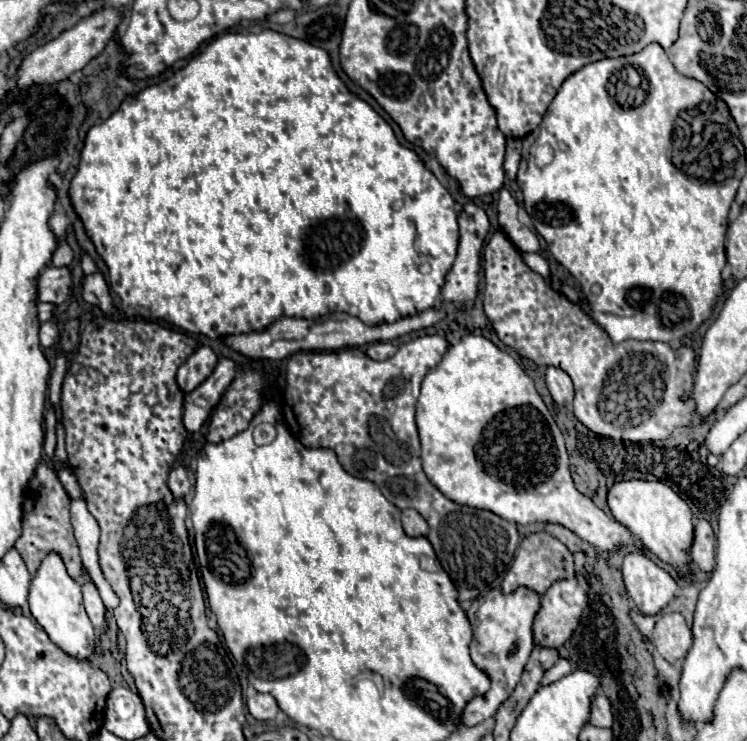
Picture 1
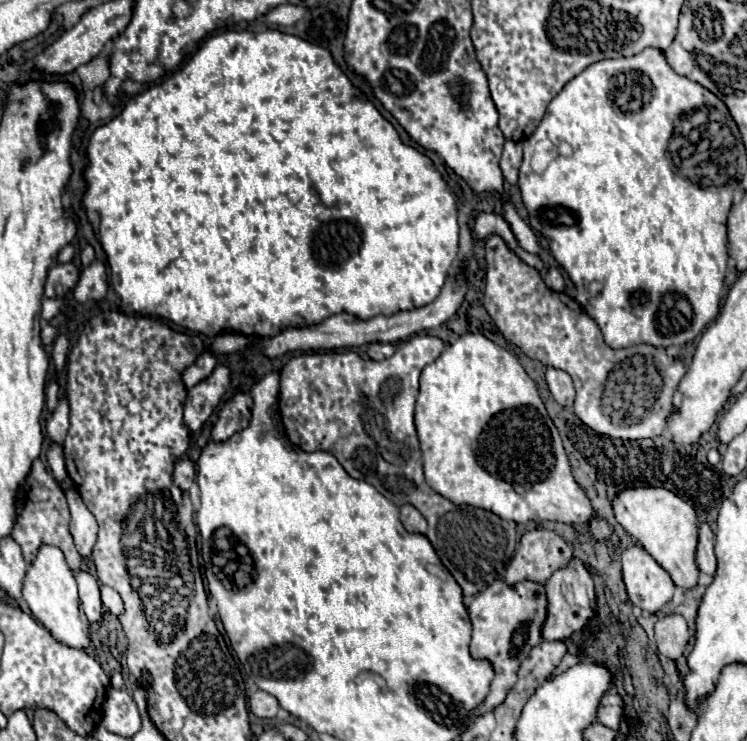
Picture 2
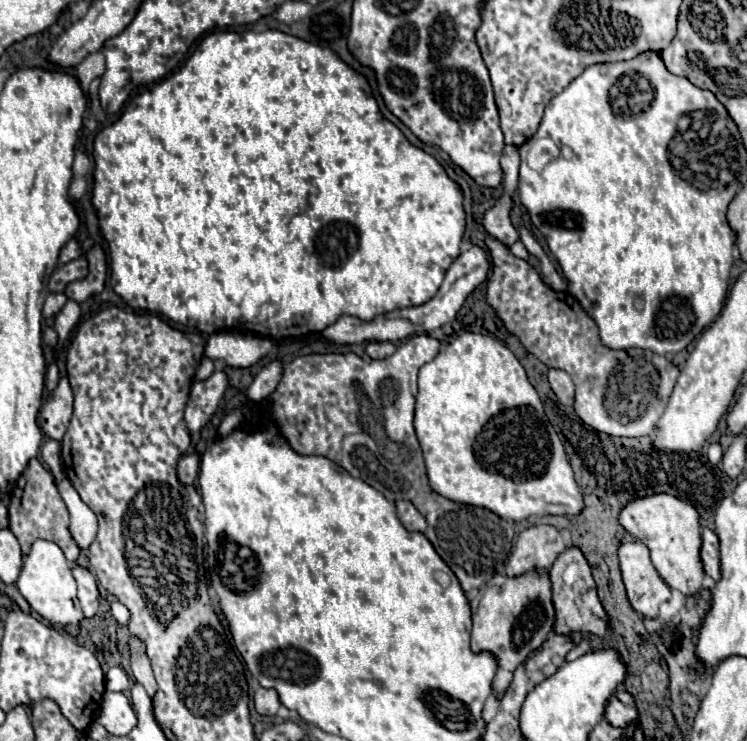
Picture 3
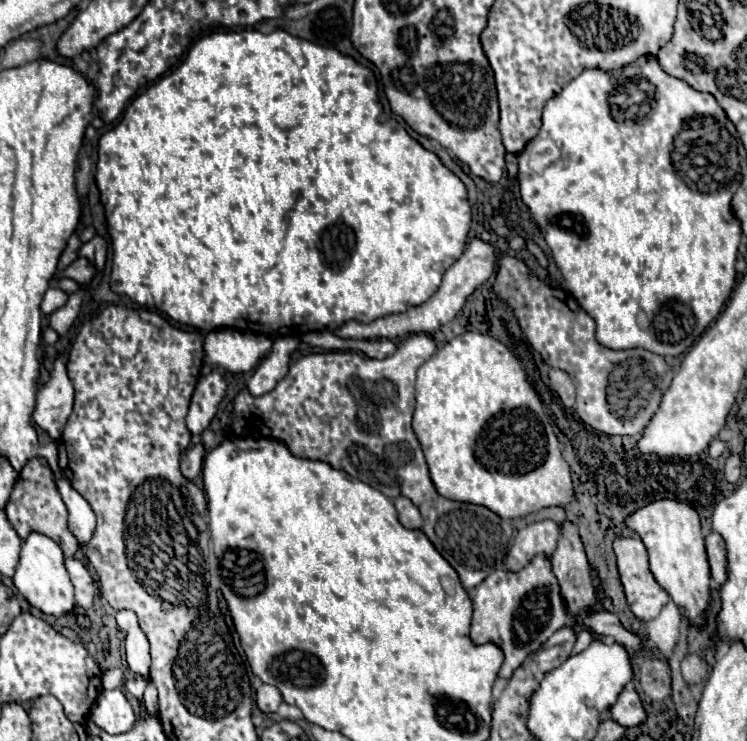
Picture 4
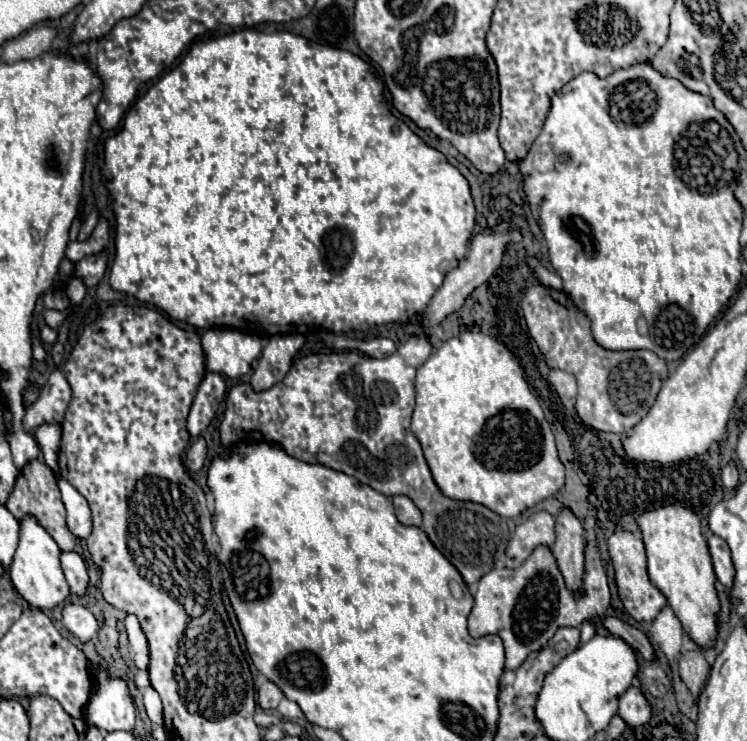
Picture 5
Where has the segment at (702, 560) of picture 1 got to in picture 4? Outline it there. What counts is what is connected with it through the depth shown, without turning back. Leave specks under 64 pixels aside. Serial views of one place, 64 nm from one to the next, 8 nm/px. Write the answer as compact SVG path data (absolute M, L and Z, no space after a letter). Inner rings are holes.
M712 532L706 538L706 552L708 552L708 562L712 568L712 578L718 584L724 584L728 580L728 560L726 560L726 548L724 548L724 538L716 532Z

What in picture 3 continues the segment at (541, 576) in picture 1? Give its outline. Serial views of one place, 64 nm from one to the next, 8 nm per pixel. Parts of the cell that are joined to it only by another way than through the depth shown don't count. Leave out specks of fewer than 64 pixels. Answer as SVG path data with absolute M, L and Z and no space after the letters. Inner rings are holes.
M530 526L518 536L506 564L506 574L520 576L532 568L550 568L564 548L564 536L554 526Z

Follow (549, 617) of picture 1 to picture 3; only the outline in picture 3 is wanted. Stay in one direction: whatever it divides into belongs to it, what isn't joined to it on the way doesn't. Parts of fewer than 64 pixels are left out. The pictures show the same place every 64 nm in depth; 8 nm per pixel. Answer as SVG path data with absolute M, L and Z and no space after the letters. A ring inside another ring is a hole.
M566 546L566 550L554 560L552 568L548 570L550 580L552 580L552 590L554 590L554 606L556 606L556 624L554 632L560 634L570 634L570 632L592 632L600 638L606 638L612 628L608 628L608 614L604 612L598 594L596 594L596 584L590 572L590 564L586 562L584 554L576 546Z

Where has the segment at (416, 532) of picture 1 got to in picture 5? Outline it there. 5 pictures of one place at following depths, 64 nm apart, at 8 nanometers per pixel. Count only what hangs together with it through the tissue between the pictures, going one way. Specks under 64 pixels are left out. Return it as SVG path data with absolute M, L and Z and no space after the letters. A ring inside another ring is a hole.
M392 496L396 518L406 526L422 526L422 514L408 496Z

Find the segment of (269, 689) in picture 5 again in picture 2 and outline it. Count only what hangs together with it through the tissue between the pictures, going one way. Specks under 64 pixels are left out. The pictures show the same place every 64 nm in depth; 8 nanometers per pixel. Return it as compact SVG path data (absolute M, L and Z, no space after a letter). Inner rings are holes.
M256 690L250 696L250 708L260 718L274 718L278 708L280 708L280 704L278 704L278 700L272 694L268 694L264 690Z

